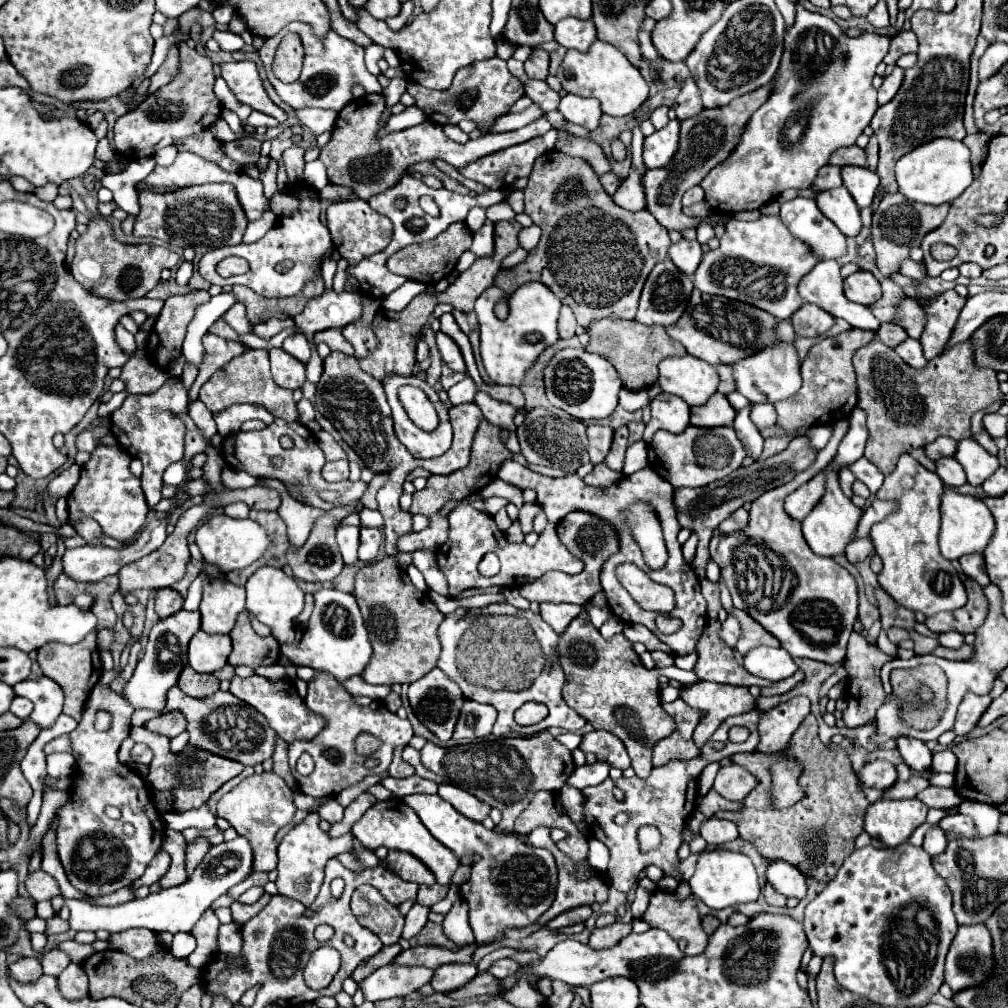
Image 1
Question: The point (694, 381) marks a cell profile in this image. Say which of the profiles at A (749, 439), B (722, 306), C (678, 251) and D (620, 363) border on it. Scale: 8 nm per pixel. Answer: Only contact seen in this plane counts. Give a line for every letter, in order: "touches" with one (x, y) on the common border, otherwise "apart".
A: apart
B: touches (701, 359)
C: apart
D: touches (667, 357)

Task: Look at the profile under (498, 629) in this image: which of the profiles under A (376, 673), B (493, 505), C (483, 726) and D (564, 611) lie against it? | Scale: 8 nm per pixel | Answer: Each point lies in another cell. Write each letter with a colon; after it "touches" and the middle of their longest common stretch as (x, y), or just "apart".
A: touches (439, 641)
B: apart
C: touches (489, 705)
D: touches (548, 624)

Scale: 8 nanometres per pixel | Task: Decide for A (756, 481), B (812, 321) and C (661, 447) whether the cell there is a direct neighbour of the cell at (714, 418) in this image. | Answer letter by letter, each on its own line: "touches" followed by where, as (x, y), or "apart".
A: apart
B: apart
C: touches (710, 427)

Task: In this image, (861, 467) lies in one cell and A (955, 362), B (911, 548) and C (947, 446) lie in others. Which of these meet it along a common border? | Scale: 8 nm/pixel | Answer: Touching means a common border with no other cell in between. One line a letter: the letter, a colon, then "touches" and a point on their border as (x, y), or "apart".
A: touches (874, 465)
B: touches (880, 487)
C: apart

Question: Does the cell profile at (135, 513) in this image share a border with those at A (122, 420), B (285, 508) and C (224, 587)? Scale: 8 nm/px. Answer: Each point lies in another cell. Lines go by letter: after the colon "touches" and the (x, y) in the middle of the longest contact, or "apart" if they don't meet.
A: touches (143, 492)
B: apart
C: apart

